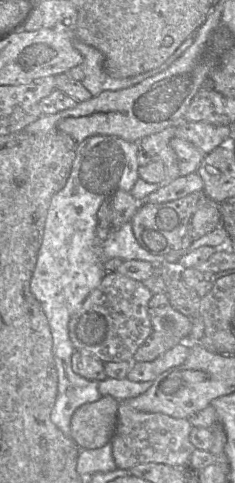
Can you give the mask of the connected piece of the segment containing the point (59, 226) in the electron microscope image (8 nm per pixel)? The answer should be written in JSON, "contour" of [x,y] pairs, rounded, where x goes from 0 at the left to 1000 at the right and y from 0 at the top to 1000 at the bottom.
{"contour":[[[396,280],[396,282],[366,286],[349,294],[332,296],[323,306],[319,306],[319,327],[315,327],[315,333],[311,333],[306,350],[302,350],[298,362],[289,366],[285,379],[260,395],[251,395],[243,402],[230,404],[230,408],[217,414],[209,433],[204,433],[183,495],[179,495],[174,511],[170,511],[166,522],[162,522],[153,551],[149,551],[136,576],[132,576],[128,598],[132,598],[132,605],[140,607],[140,611],[149,613],[149,617],[170,625],[170,629],[174,629],[183,642],[187,642],[187,648],[191,648],[191,652],[204,660],[209,675],[213,675],[217,689],[221,689],[226,733],[230,733],[234,760],[238,760],[238,768],[243,768],[243,776],[247,776],[247,814],[243,814],[243,824],[238,824],[230,843],[226,843],[221,853],[217,853],[217,872],[238,880],[238,884],[247,888],[255,888],[264,892],[264,896],[277,903],[298,903],[302,865],[306,865],[315,853],[340,841],[349,841],[366,834],[404,832],[434,822],[434,816],[417,807],[417,797],[421,797],[426,789],[379,787],[379,785],[366,785],[357,781],[345,781],[340,776],[323,774],[306,764],[302,741],[306,741],[306,735],[323,729],[323,725],[315,723],[306,708],[298,704],[298,696],[294,696],[294,665],[298,665],[306,652],[336,642],[336,638],[345,636],[345,631],[349,631],[353,623],[366,619],[366,615],[400,598],[409,598],[426,590],[438,573],[455,565],[447,555],[443,555],[443,545],[447,545],[451,538],[464,538],[481,532],[506,532],[523,540],[562,538],[562,536],[591,536],[591,538],[634,540],[634,542],[651,545],[651,549],[672,553],[672,551],[681,551],[681,547],[711,542],[706,534],[711,534],[715,528],[723,528],[723,524],[711,524],[706,528],[651,526],[651,524],[626,520],[621,516],[613,516],[587,503],[587,499],[579,497],[570,482],[566,482],[566,476],[562,476],[562,466],[557,466],[553,460],[532,462],[528,466],[519,466],[502,474],[481,474],[468,480],[460,493],[443,499],[438,505],[426,503],[426,499],[413,491],[413,466],[417,466],[413,439],[417,439],[426,424],[447,414],[464,412],[502,393],[557,398],[570,381],[579,379],[579,375],[591,369],[591,360],[587,360],[591,340],[587,340],[587,333],[583,333],[587,311],[591,311],[591,298],[583,294],[540,292],[540,290],[528,290],[511,284],[472,282],[472,280]]]}

